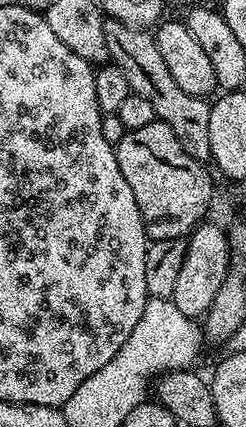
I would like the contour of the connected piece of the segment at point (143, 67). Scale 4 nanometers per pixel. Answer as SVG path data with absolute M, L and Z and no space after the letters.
M111 19L105 20L104 34L111 64L117 65L122 75L126 75L126 83L130 83L133 93L154 103L157 121L168 124L186 152L193 155L210 154L210 108L201 98L186 95L186 91L178 87L178 82L170 75L158 51L155 36L148 29L136 29L133 25Z

